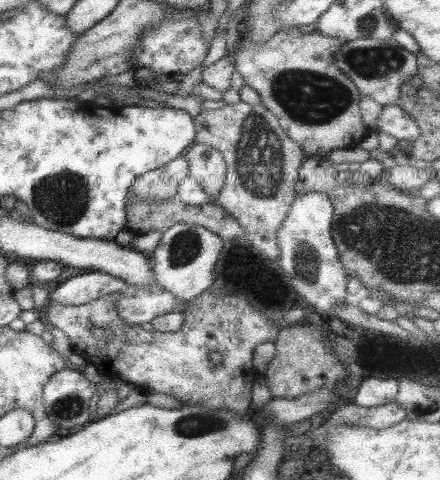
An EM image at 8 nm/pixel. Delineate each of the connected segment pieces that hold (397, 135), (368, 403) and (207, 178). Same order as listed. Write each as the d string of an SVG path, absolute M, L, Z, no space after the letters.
M381 105L375 131L381 131L395 140L408 140L413 143L419 137L419 128L405 111L395 105Z
M367 378L357 388L357 392L353 396L353 404L359 407L372 408L394 402L397 386L398 382L395 382L393 378L387 378L387 380Z
M205 144L188 146L182 154L188 165L188 175L206 192L213 202L225 177L225 166L220 153Z

